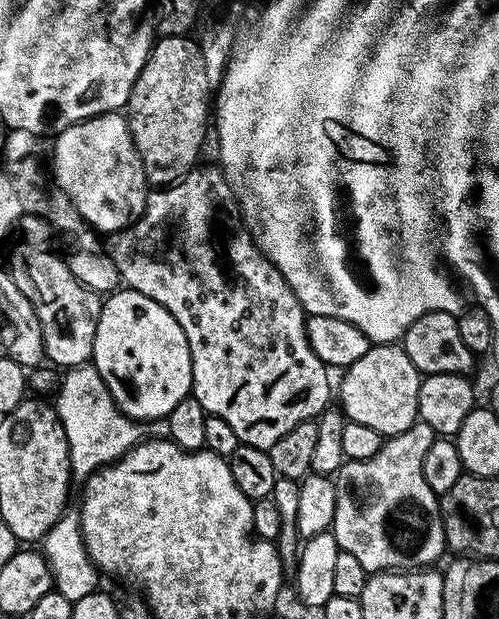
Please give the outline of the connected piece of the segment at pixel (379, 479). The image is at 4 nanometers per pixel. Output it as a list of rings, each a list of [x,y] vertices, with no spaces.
[[[419,422],[412,424],[410,430],[406,430],[397,436],[389,436],[381,443],[378,454],[374,454],[372,458],[365,460],[345,460],[344,465],[334,474],[336,481],[336,505],[334,506],[334,522],[331,526],[331,534],[338,542],[341,552],[346,554],[354,554],[354,558],[358,558],[358,562],[362,562],[362,566],[369,574],[377,572],[395,572],[397,570],[424,570],[439,558],[443,552],[446,552],[444,542],[444,527],[442,526],[442,518],[440,517],[440,502],[434,490],[430,490],[430,486],[426,486],[426,478],[422,478],[422,458],[426,458],[426,450],[431,446],[432,441],[437,439],[436,432],[430,430],[430,426]]]

